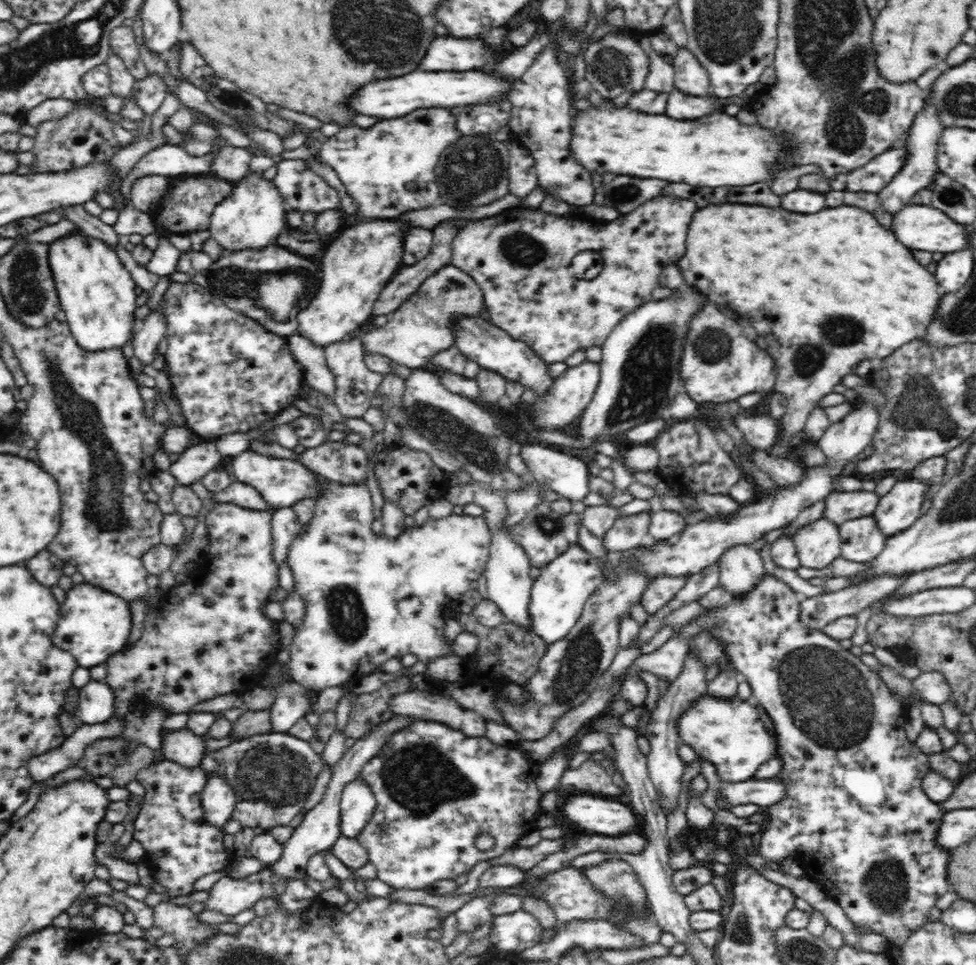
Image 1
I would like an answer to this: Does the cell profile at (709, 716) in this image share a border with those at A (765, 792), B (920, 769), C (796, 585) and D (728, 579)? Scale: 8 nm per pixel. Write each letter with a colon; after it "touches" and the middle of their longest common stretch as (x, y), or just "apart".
A: touches (738, 781)
B: touches (776, 744)
C: apart
D: apart

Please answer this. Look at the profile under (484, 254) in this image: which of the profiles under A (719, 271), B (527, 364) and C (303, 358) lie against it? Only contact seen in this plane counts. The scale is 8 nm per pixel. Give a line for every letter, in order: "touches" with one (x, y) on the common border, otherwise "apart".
A: touches (685, 237)
B: touches (521, 341)
C: apart

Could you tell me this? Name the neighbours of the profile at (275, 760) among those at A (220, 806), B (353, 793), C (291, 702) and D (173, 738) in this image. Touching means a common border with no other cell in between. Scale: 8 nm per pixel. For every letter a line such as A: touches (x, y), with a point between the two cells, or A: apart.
A: touches (231, 788)
B: apart
C: touches (279, 732)
D: touches (203, 758)

